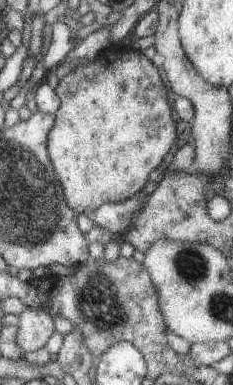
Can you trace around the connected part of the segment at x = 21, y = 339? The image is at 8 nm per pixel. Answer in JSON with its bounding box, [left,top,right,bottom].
[18,308,55,353]

